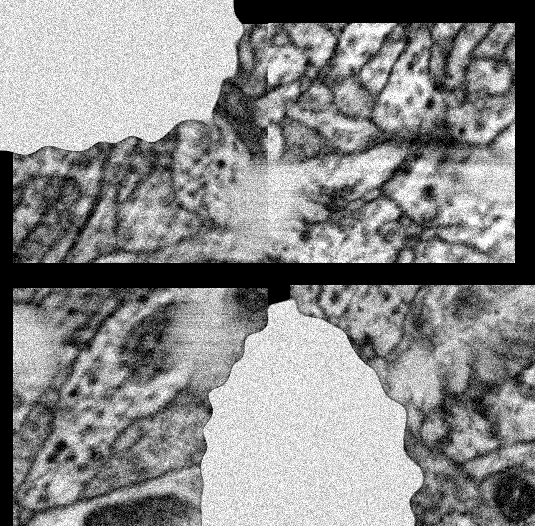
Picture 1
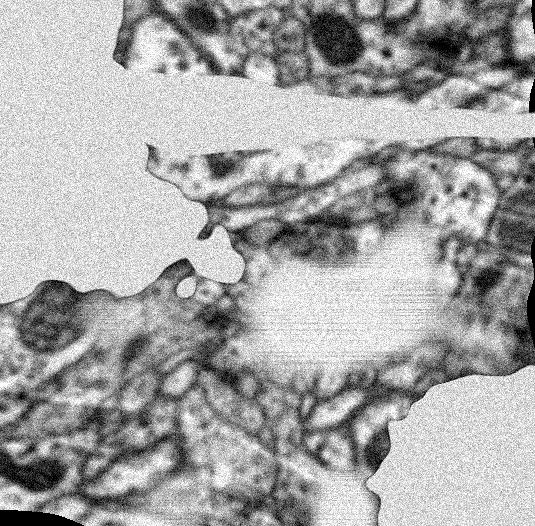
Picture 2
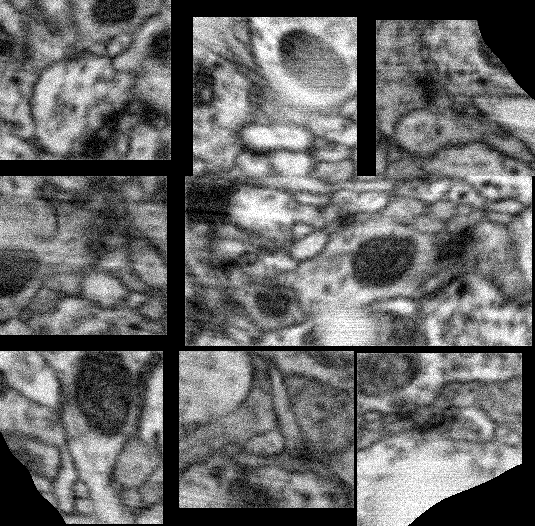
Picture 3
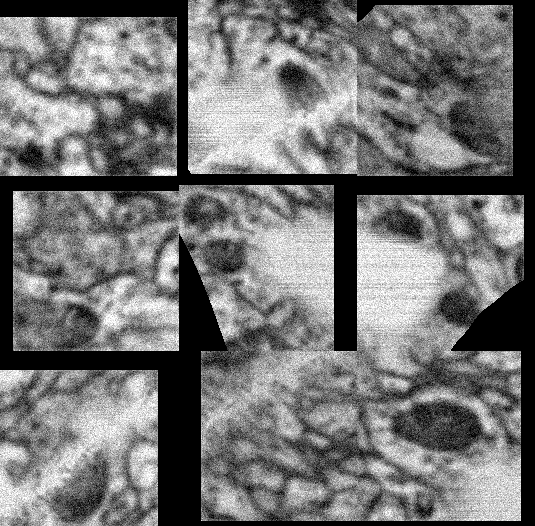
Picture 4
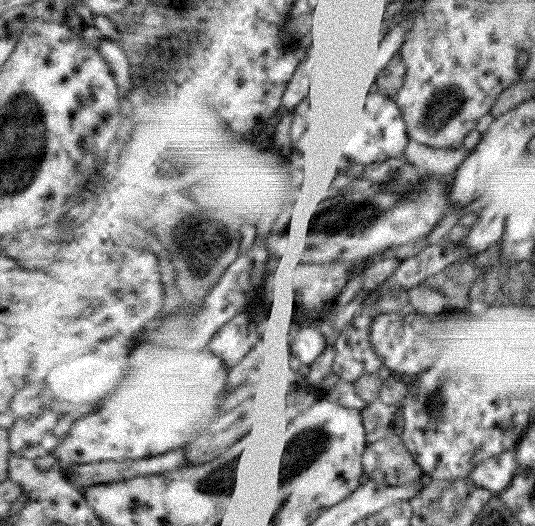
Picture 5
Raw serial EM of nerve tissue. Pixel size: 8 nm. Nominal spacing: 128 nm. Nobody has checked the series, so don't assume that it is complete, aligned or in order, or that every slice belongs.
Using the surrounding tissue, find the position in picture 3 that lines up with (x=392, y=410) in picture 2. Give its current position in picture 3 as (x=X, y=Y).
(x=281, y=69)

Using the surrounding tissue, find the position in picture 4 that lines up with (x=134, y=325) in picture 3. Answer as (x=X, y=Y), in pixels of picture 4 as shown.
(x=56, y=521)

